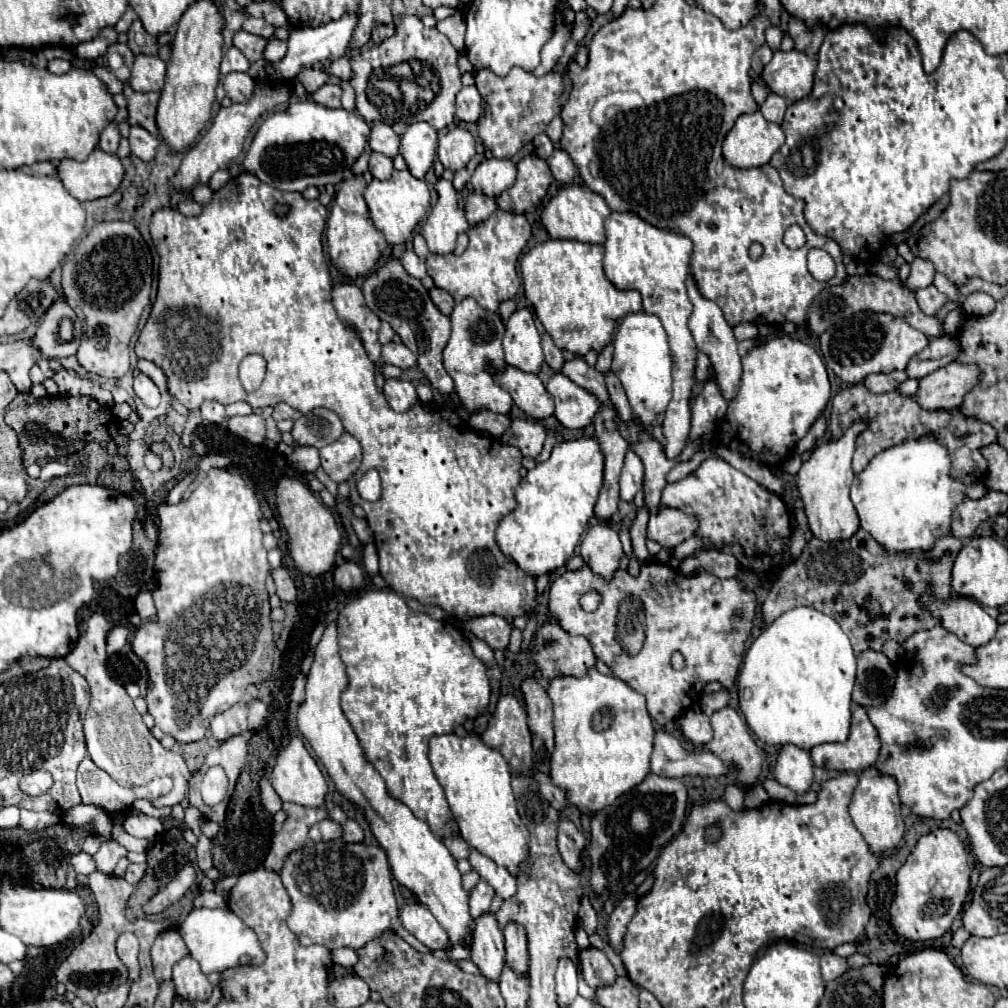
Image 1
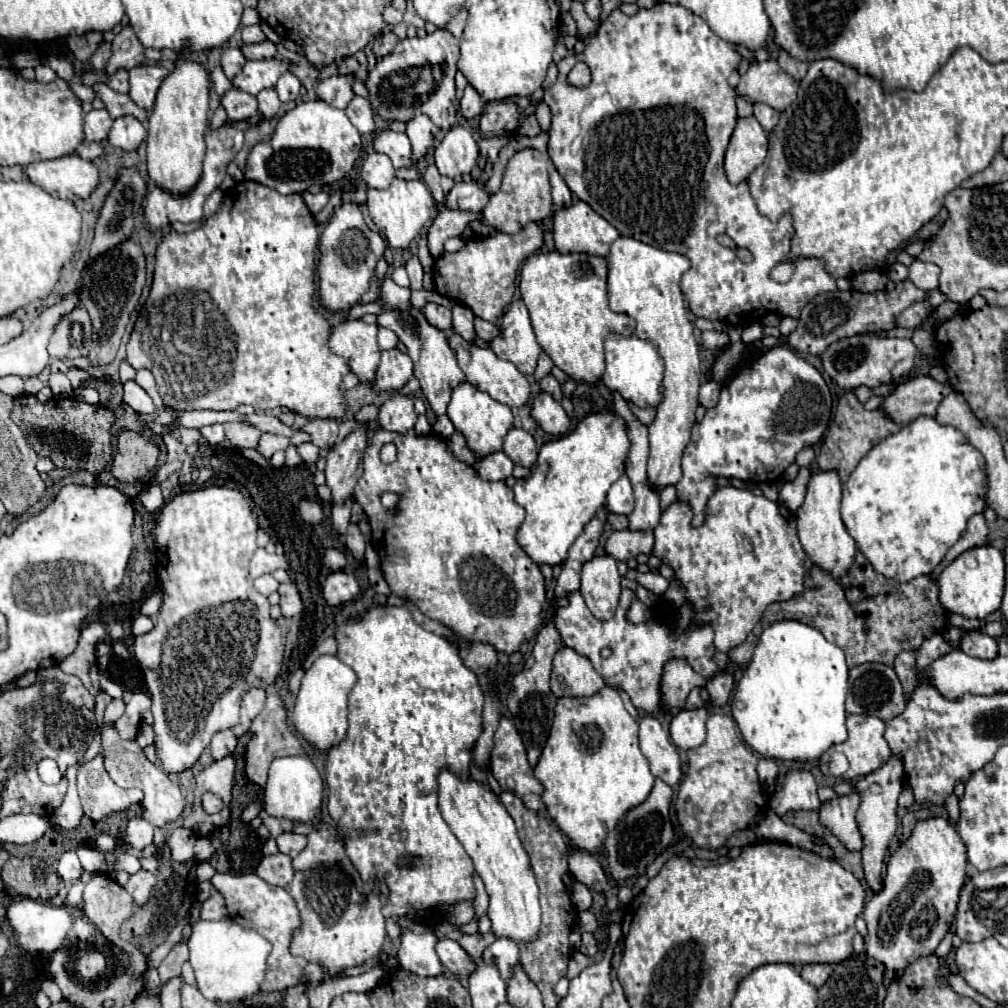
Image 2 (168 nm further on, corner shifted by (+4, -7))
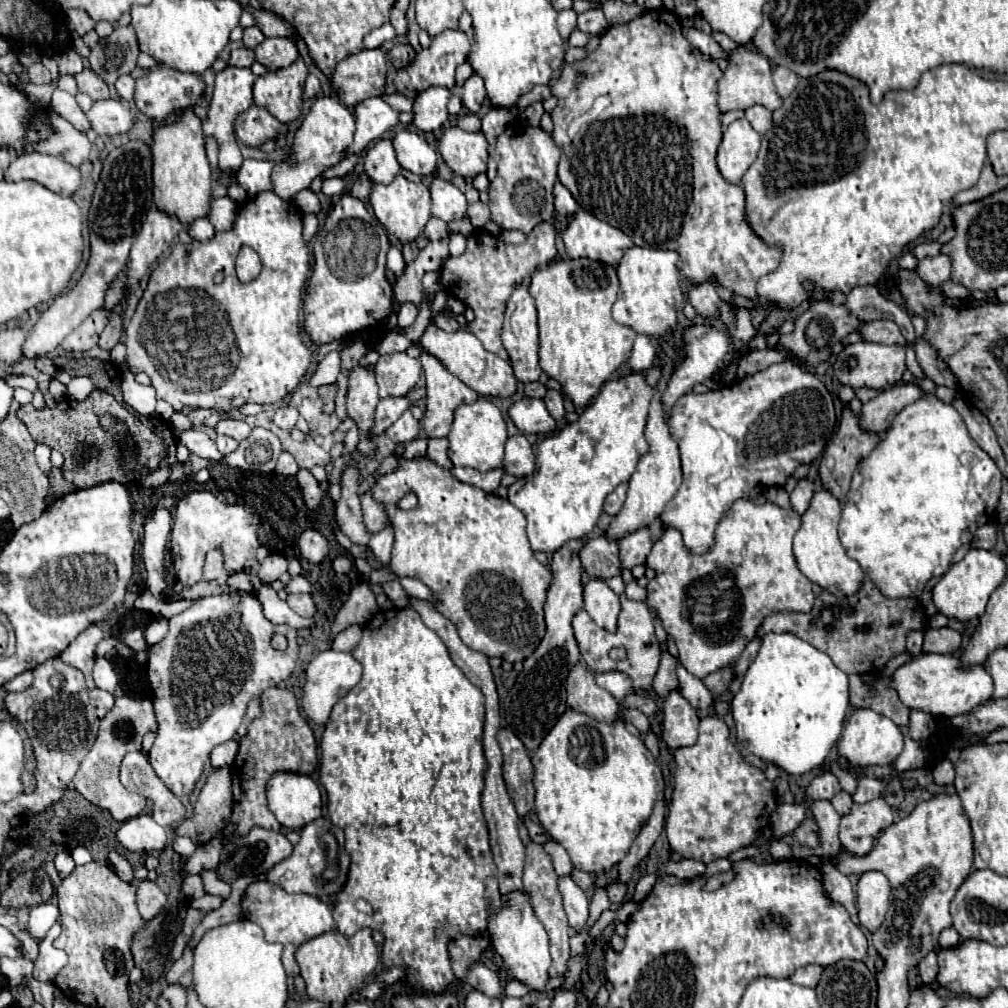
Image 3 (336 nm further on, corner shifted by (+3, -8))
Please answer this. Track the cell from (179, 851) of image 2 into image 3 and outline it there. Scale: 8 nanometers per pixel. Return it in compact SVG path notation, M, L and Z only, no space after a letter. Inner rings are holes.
M187 875L181 889L183 889L185 897L193 897L193 899L195 899L195 897L203 897L203 895L205 895L201 877L197 877L197 875Z

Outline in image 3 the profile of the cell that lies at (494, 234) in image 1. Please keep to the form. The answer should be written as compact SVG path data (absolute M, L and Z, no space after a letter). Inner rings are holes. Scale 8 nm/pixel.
M541 223L533 229L525 243L521 245L505 245L499 237L493 237L485 229L475 229L467 237L467 249L459 257L449 257L441 269L441 283L443 291L475 311L475 319L471 321L473 335L485 345L487 351L497 353L499 357L509 361L505 347L501 345L501 325L505 303L513 289L523 283L527 275L533 275L539 267L551 263L557 257L555 247L555 227L551 223Z

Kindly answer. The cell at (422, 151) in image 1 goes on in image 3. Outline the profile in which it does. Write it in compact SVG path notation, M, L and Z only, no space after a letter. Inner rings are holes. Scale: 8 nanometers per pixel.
M429 87L415 97L413 123L421 131L437 131L447 121L447 103L453 97L455 87Z

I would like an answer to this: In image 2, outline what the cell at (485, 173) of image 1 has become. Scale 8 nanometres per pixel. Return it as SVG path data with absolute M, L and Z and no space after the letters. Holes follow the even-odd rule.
M478 180L472 182L458 182L446 196L446 206L452 210L468 210L474 214L480 214L482 208L488 204L490 194L486 192L484 184Z

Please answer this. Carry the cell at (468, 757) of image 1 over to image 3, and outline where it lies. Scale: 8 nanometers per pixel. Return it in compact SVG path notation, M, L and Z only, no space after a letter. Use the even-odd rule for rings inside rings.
M513 891L503 897L501 911L491 917L489 921L489 933L493 939L493 947L497 955L503 959L503 965L509 971L509 977L517 979L531 991L543 991L549 983L549 939L545 927L537 921L535 911L529 903L529 897L523 891Z

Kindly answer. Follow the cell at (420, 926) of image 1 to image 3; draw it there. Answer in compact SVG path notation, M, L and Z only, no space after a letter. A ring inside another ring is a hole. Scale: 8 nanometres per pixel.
M473 963L473 967L467 973L467 985L489 995L489 997L505 997L497 973L487 969L483 963Z

